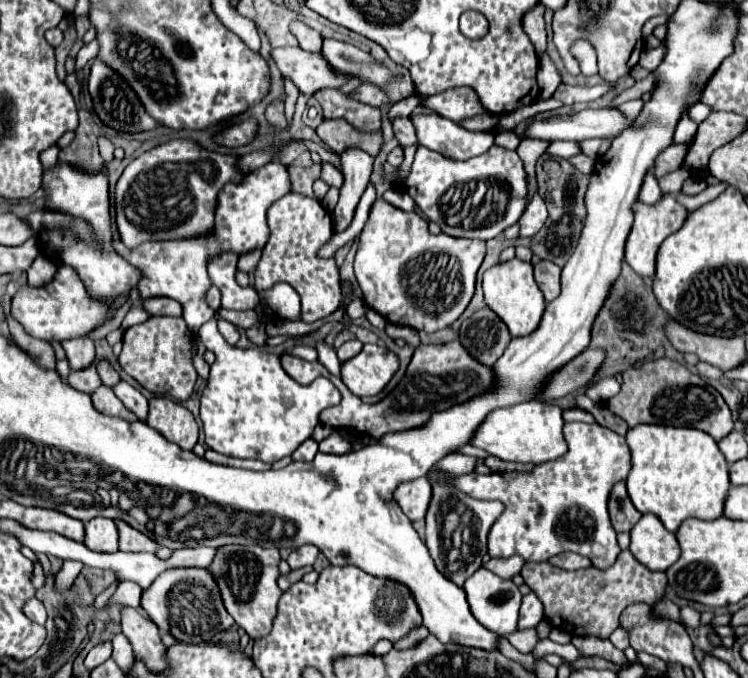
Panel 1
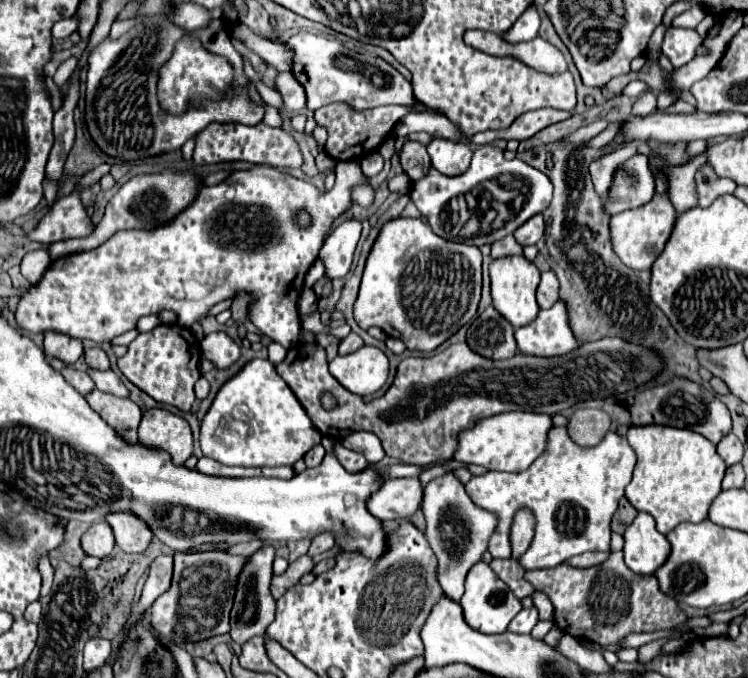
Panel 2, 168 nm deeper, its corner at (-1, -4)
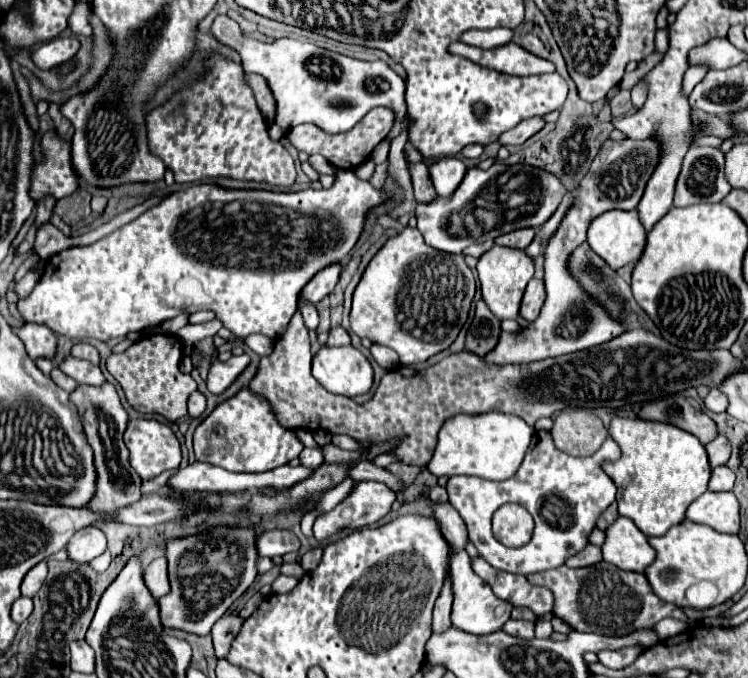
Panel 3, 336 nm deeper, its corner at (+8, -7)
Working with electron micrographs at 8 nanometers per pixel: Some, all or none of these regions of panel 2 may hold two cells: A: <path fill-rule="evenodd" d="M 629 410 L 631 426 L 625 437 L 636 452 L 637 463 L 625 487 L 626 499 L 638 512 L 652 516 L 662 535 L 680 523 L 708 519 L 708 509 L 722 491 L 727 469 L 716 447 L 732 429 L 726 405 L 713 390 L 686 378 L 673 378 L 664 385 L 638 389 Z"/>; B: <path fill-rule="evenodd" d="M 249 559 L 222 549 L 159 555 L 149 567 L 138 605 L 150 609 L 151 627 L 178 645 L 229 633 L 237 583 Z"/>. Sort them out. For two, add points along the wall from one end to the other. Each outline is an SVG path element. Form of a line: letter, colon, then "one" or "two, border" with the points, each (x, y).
A: two, border (631, 425), (648, 423), (685, 428), (702, 434), (715, 444)
B: two, border (173, 556), (170, 585), (153, 602), (150, 609)

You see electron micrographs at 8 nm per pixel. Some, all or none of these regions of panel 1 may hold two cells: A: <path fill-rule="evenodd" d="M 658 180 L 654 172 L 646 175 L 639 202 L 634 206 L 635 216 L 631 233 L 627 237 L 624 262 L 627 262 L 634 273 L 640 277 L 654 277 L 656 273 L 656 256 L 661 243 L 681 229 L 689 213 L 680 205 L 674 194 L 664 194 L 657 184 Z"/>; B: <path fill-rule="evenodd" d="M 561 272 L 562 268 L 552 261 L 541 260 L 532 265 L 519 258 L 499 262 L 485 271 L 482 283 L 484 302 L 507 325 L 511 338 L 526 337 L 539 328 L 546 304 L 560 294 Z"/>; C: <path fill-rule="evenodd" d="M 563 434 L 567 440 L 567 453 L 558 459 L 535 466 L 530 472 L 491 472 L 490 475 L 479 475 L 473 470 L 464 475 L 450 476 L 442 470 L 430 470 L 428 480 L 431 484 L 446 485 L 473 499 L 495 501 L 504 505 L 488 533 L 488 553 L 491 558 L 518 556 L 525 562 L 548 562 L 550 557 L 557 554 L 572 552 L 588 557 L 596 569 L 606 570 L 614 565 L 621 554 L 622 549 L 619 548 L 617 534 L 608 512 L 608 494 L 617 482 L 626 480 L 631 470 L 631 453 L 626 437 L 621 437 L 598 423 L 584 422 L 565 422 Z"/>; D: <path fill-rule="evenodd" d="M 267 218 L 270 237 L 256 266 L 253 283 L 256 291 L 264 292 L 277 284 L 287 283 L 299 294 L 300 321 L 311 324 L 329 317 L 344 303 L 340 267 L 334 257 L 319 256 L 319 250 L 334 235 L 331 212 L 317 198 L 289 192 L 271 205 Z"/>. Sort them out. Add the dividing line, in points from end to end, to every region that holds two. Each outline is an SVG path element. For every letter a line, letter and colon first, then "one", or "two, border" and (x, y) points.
A: two, border (664, 194), (653, 204), (639, 202)
B: two, border (533, 265), (534, 280), (547, 302)
C: one
D: one

